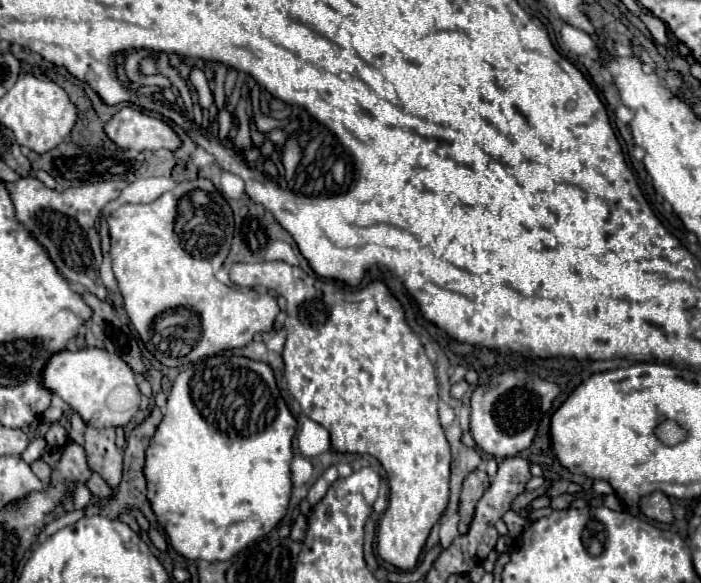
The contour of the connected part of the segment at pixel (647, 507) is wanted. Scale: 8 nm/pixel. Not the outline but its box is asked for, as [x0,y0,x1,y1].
[639,492,673,522]

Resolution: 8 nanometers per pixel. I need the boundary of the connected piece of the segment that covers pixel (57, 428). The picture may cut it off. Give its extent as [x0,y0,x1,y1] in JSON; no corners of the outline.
[45,422,67,444]

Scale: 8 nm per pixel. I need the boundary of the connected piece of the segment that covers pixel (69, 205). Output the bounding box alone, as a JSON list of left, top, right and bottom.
[7,178,129,298]

